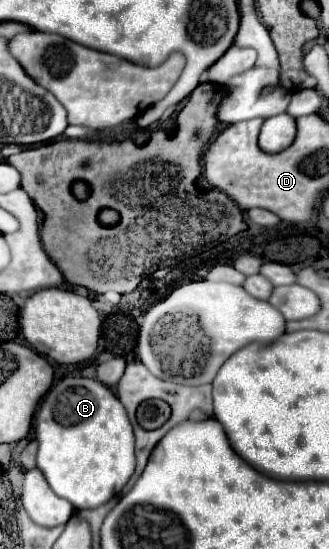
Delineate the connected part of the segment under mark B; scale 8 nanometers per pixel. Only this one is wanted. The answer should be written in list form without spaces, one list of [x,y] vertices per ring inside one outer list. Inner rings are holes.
[[[66,377],[54,385],[42,399],[34,417],[34,435],[38,441],[38,469],[42,469],[54,493],[70,501],[78,511],[96,509],[108,503],[128,483],[136,469],[134,431],[124,405],[100,381],[84,377]]]

